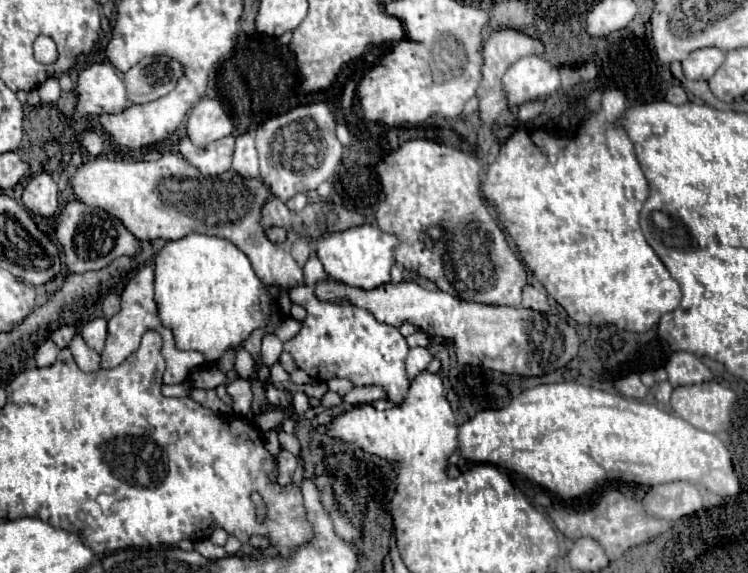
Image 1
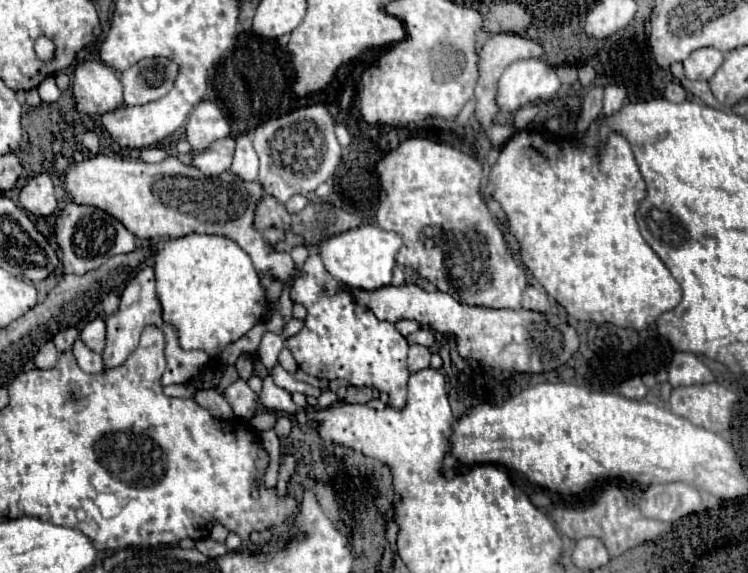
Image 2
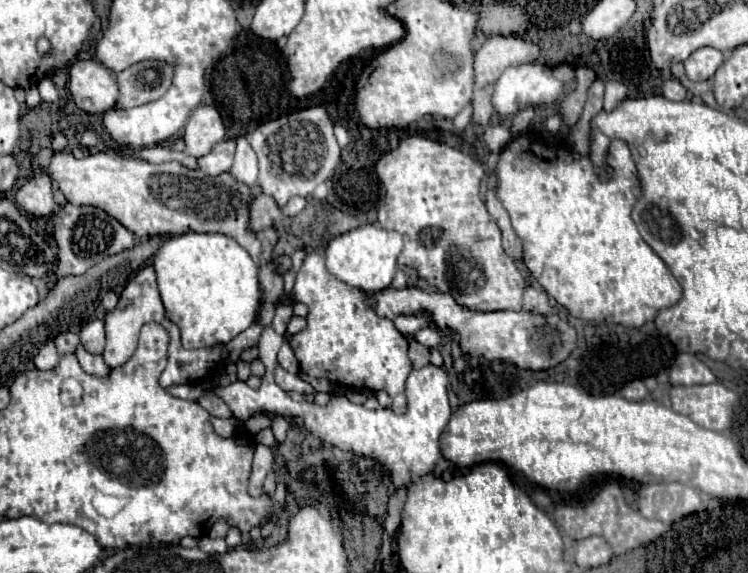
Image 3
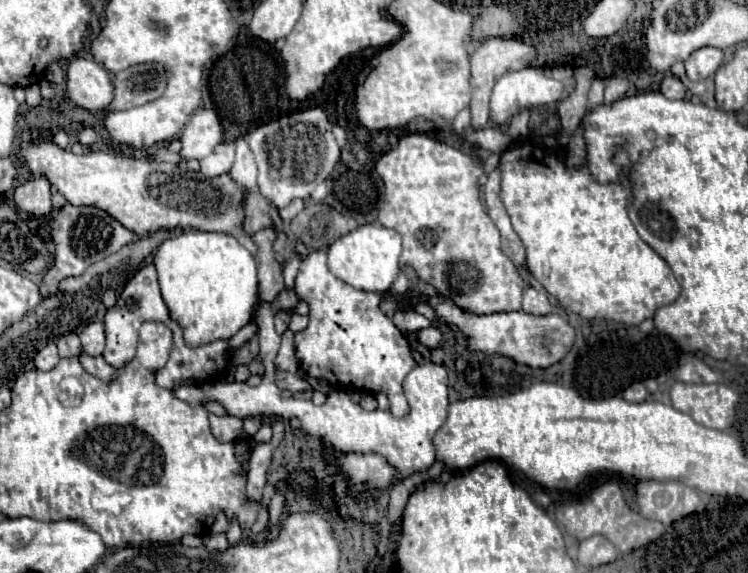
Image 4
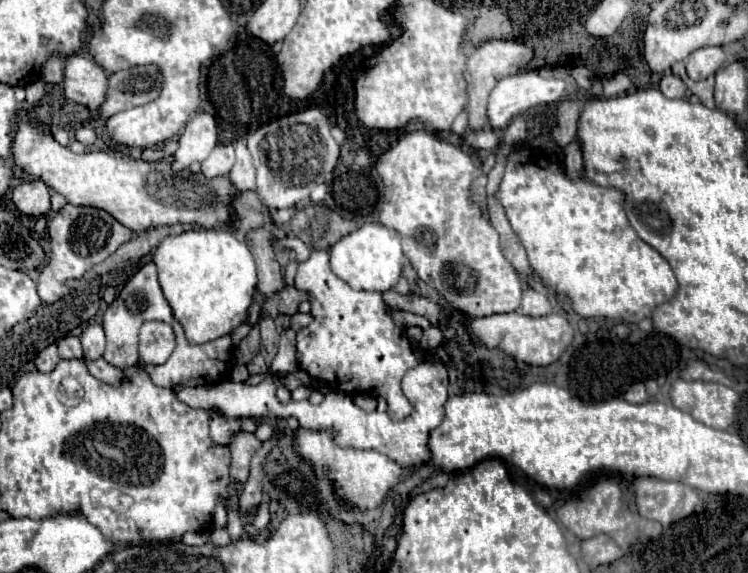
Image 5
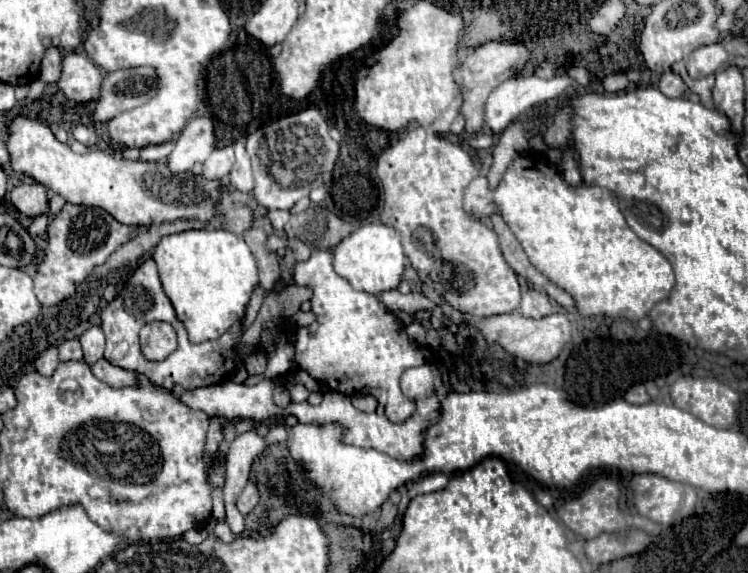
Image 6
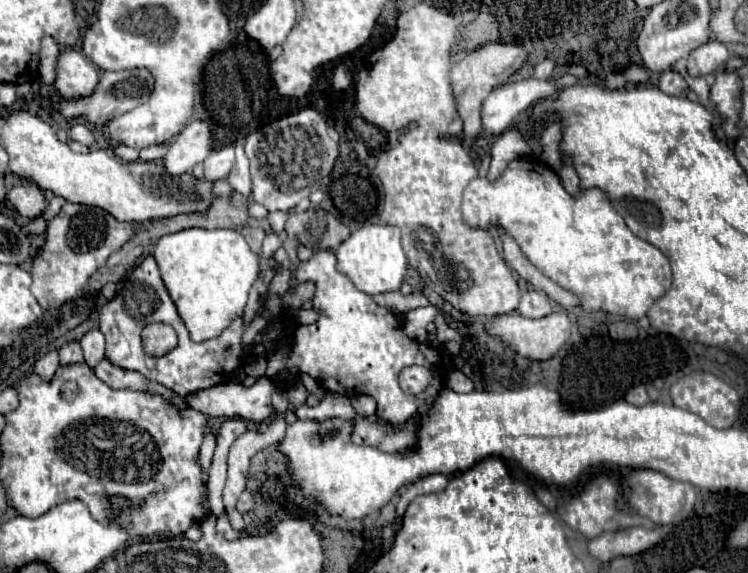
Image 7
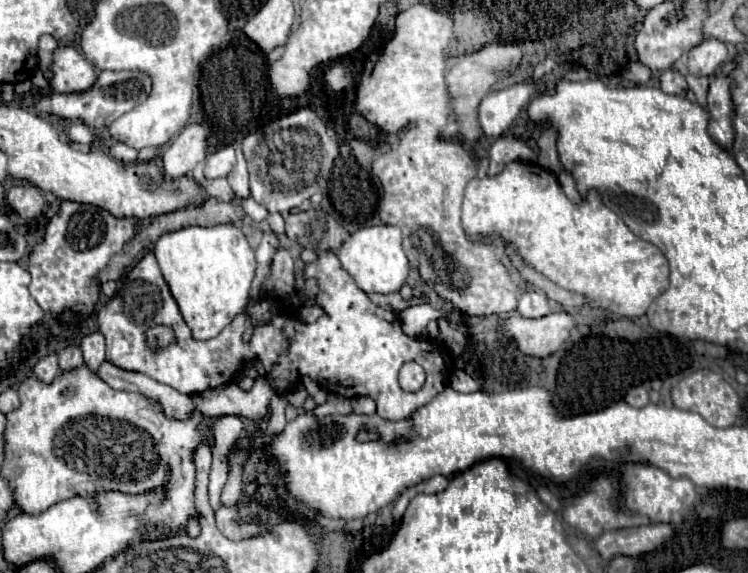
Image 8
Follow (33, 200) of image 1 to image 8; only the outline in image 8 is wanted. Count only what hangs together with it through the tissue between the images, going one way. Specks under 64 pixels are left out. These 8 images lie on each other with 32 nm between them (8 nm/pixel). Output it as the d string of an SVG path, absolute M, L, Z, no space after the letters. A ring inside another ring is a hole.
M20 184L20 186L12 186L6 194L10 206L26 220L34 220L40 218L44 214L46 208L46 200L44 194L38 186L34 184Z

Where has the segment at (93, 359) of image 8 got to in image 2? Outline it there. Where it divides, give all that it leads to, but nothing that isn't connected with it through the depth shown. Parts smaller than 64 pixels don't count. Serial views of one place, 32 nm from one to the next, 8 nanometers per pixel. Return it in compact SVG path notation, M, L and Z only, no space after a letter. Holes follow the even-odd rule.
M96 318L92 322L88 322L82 332L80 338L84 340L84 344L94 350L94 352L102 352L104 350L104 338L106 338L106 322L102 318Z

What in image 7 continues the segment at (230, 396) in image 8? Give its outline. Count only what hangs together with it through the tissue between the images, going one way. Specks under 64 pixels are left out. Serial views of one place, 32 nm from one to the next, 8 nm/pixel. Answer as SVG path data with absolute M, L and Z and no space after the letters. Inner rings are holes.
M260 378L254 386L246 388L244 384L238 382L222 382L204 390L196 390L188 396L184 396L186 404L194 410L204 412L210 418L244 418L244 420L252 420L252 422L264 422L266 418L270 418L276 410L272 406L272 392L274 392L274 382L268 378Z

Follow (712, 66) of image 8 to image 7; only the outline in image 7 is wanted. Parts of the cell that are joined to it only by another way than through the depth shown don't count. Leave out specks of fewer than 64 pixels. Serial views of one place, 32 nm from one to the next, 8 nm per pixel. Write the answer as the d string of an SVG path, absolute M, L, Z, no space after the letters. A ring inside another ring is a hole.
M712 40L708 44L702 44L700 48L692 50L688 56L688 74L690 76L708 76L714 74L720 66L724 66L728 60L728 50L722 42Z

